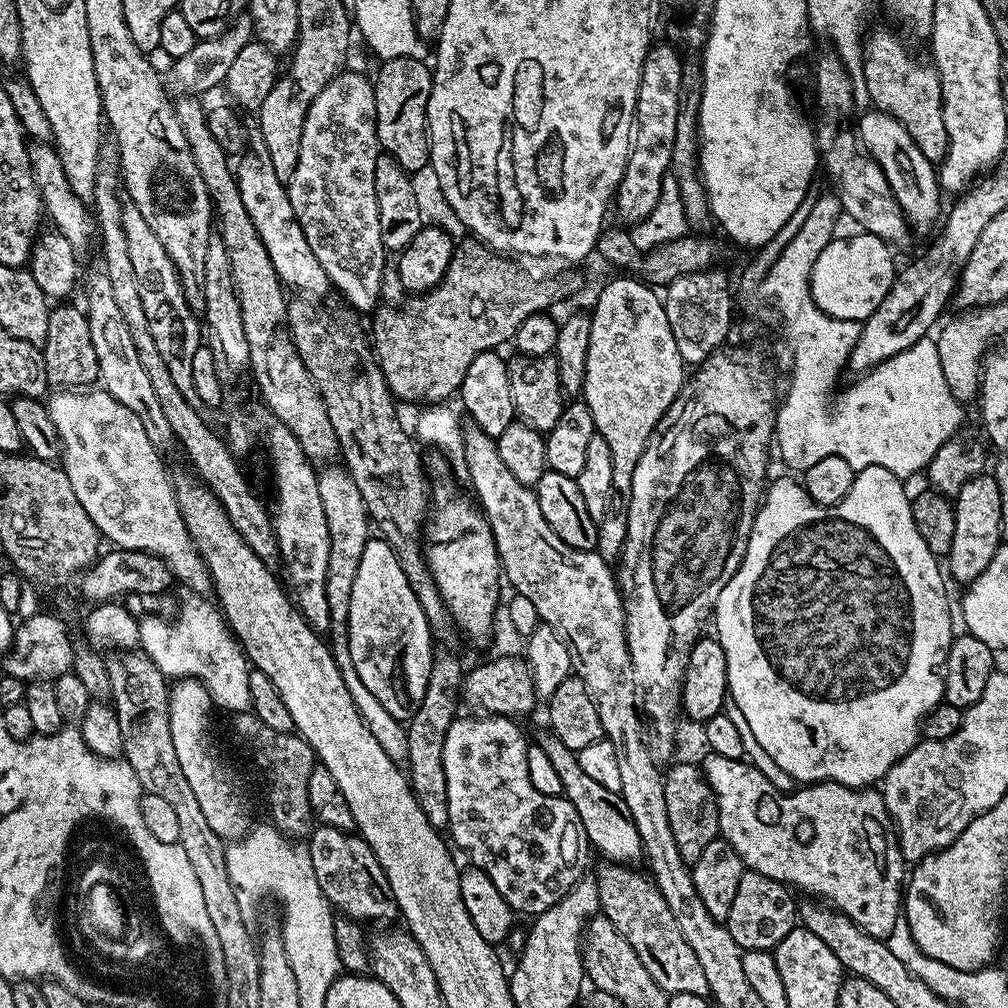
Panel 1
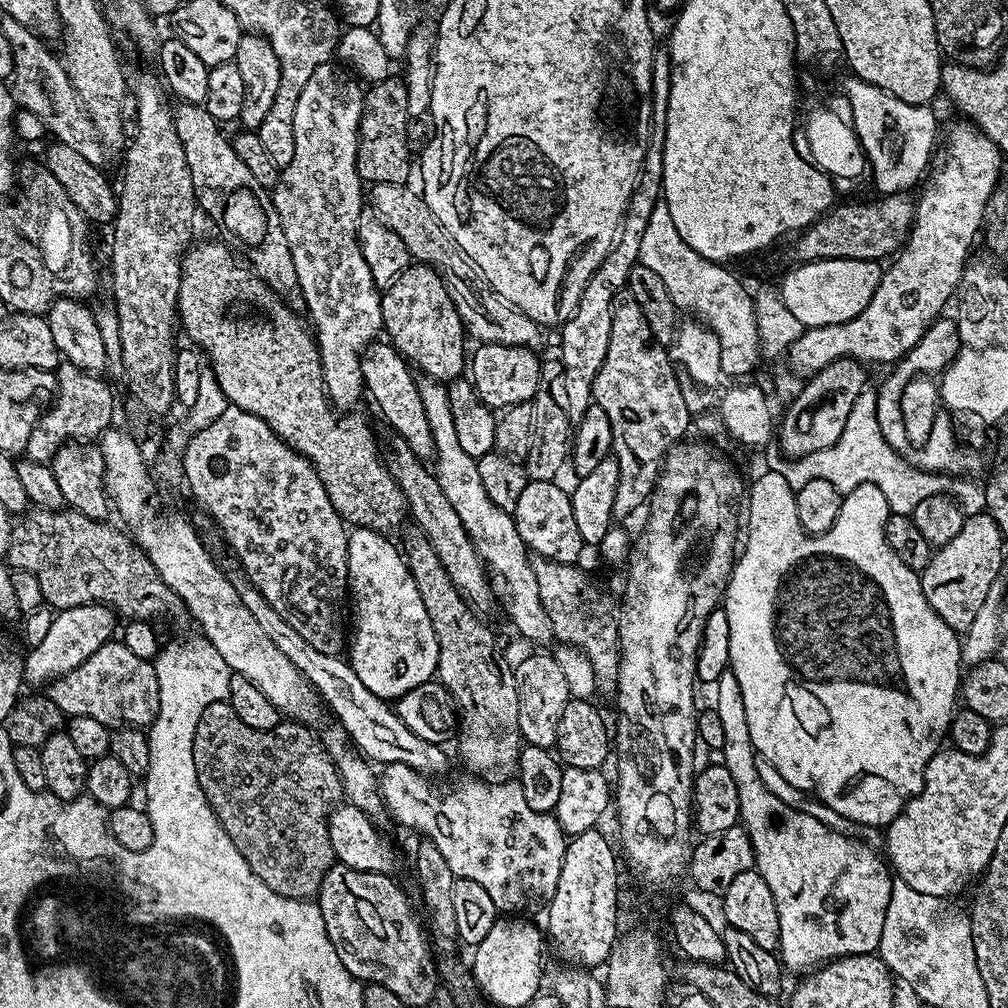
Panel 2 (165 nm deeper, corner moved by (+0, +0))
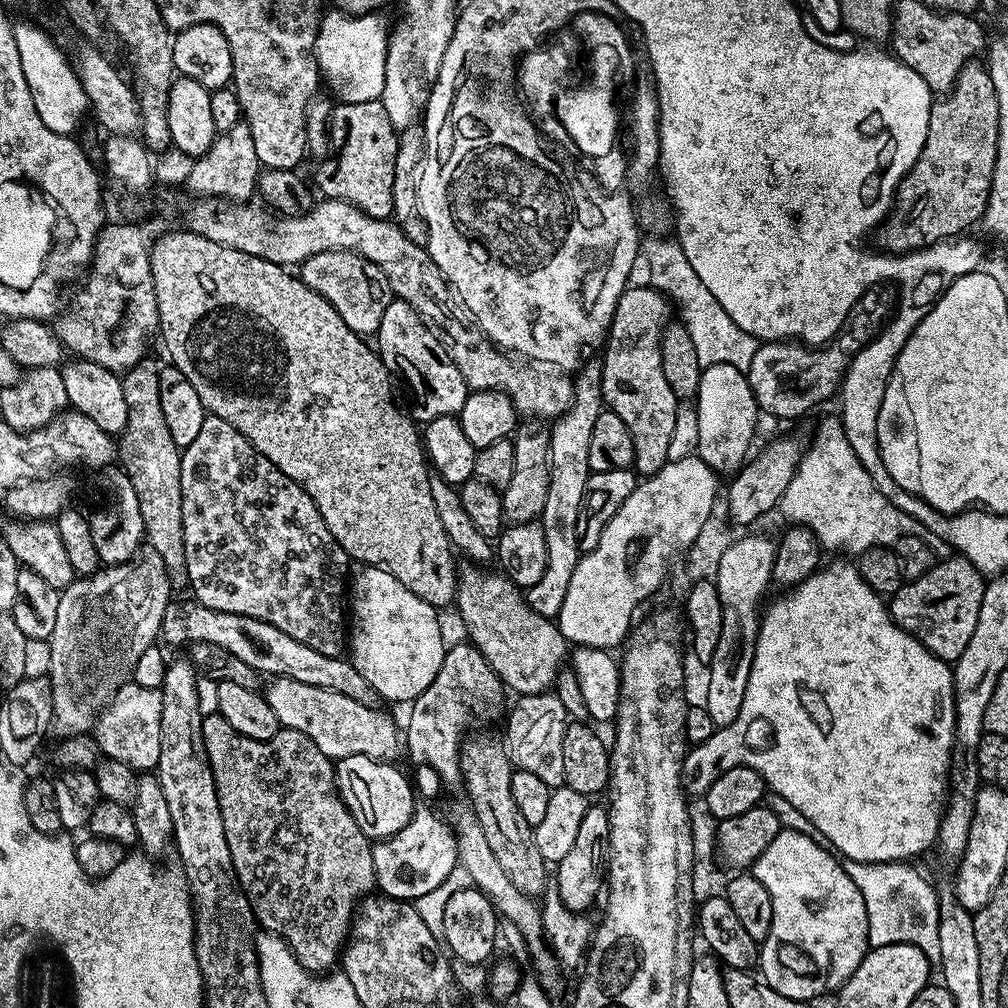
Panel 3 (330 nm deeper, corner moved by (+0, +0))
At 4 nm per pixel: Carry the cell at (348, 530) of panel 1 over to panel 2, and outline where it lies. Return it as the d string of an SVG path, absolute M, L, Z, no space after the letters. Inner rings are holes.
M328 61L314 70L298 98L294 112L294 155L287 166L281 169L271 191L275 210L282 222L282 232L293 255L304 308L312 318L310 322L317 340L324 386L332 407L342 414L353 411L361 396L364 396L362 353L381 335L384 327L382 294L362 255L359 237L362 206L364 202L366 204L364 188L362 192L364 182L357 172L357 146L360 144L364 93L361 83L339 63Z

